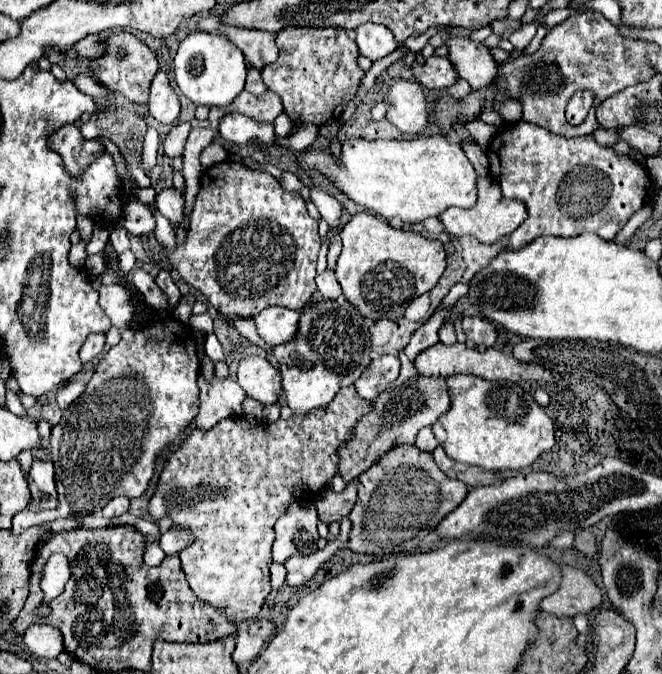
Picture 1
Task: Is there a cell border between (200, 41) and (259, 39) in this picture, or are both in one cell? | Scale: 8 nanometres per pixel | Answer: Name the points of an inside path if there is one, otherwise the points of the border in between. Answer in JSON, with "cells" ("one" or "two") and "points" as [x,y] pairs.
{"cells":"two","points":[[220,33],[225,35],[237,48],[241,49],[241,52],[245,55],[248,67]]}

